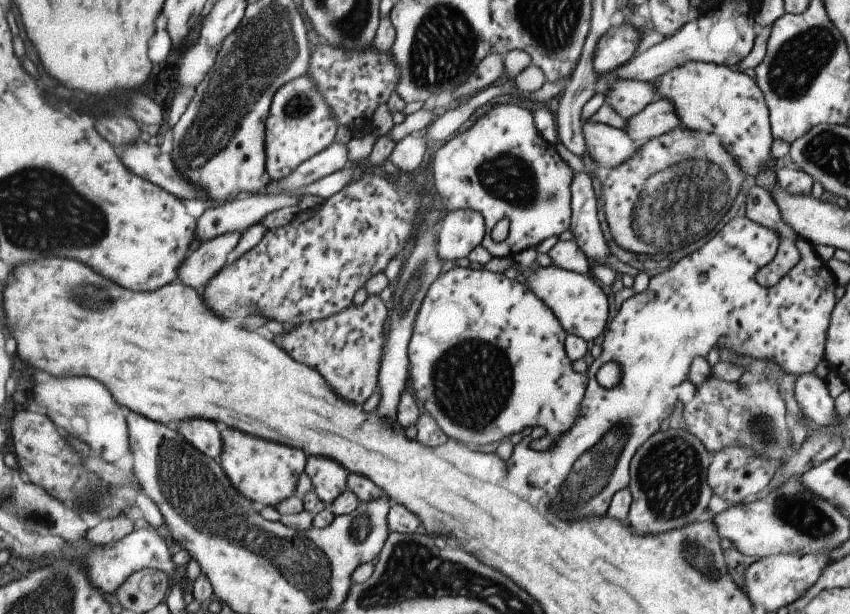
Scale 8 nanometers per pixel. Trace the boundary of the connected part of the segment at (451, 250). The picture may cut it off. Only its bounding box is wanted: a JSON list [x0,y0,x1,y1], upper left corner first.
[436,212,484,265]

